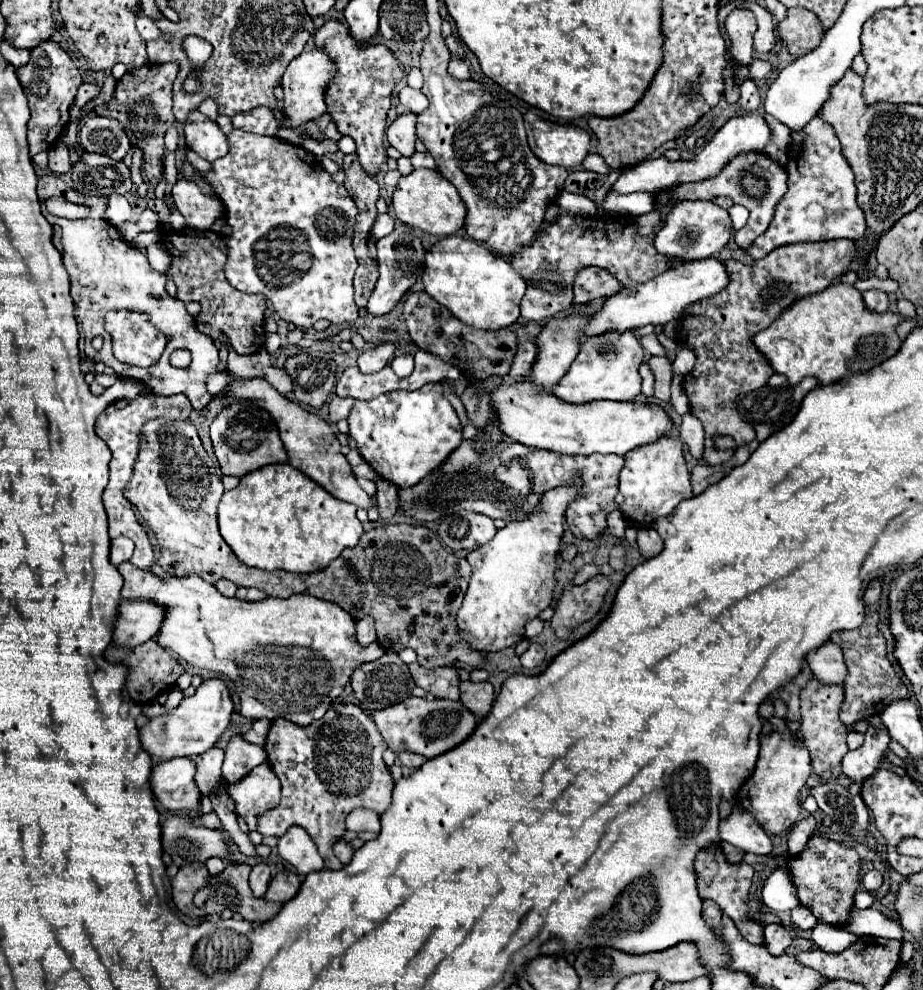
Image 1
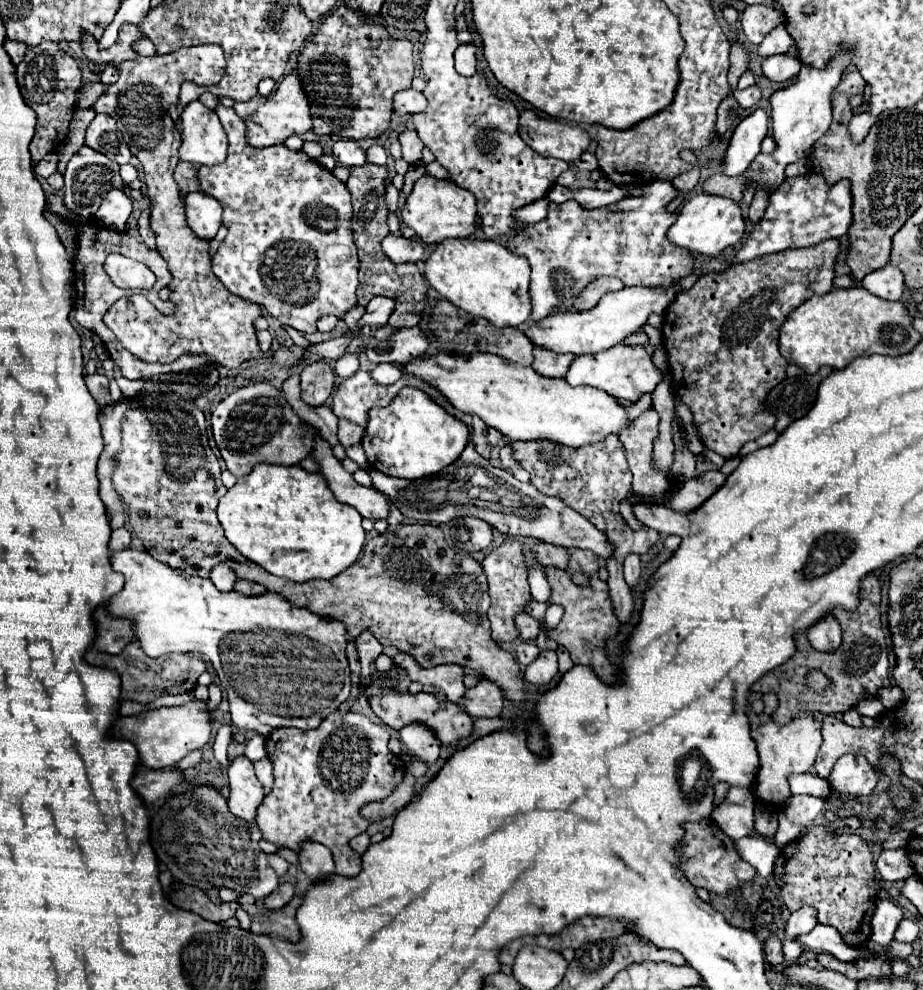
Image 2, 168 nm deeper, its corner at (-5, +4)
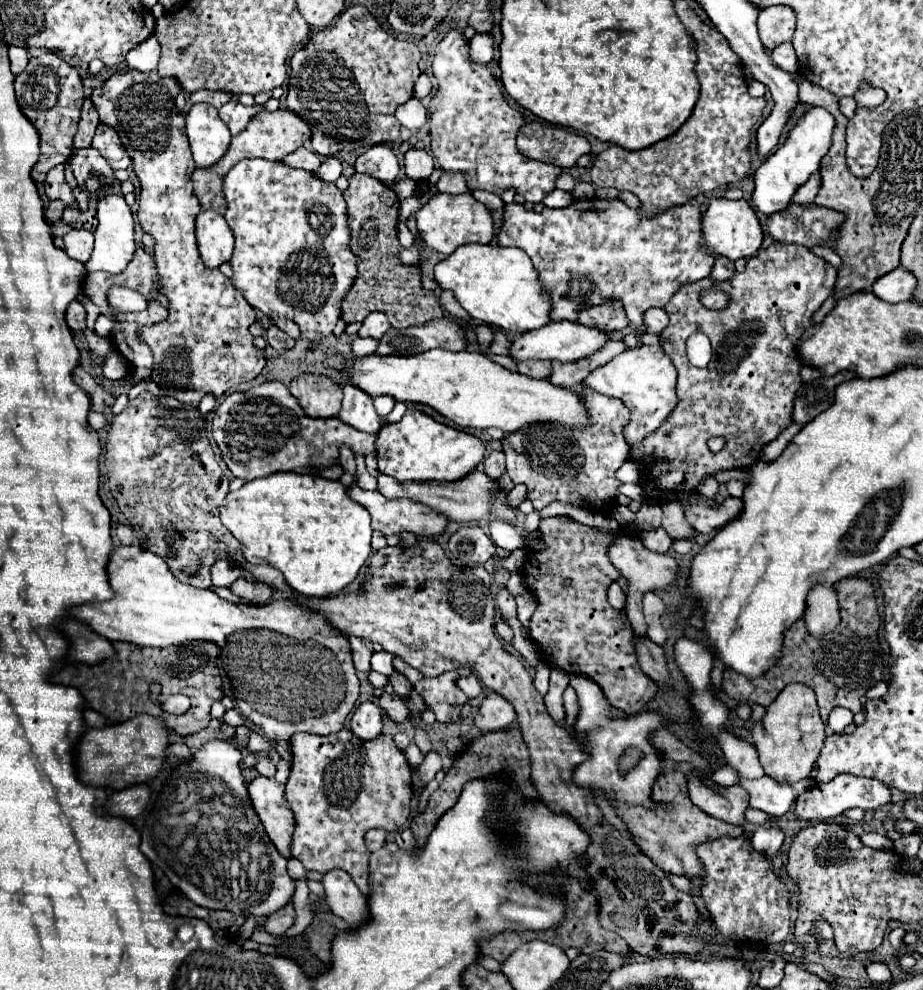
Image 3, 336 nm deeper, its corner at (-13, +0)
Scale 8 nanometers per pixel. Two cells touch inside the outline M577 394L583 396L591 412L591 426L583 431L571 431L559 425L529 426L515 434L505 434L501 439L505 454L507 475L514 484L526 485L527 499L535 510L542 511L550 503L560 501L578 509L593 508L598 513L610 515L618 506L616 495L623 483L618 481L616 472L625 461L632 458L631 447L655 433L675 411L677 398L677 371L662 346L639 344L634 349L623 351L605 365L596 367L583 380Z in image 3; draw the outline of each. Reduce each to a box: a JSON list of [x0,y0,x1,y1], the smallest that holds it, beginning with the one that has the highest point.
[[581,344,677,447],[501,389,632,515]]

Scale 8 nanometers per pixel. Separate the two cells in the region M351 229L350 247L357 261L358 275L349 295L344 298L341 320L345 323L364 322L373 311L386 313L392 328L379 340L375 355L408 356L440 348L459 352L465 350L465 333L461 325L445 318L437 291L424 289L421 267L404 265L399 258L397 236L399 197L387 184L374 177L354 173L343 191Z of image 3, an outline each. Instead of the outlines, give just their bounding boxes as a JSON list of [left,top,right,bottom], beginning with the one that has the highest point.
[[341,172,445,329],[375,319,466,355]]

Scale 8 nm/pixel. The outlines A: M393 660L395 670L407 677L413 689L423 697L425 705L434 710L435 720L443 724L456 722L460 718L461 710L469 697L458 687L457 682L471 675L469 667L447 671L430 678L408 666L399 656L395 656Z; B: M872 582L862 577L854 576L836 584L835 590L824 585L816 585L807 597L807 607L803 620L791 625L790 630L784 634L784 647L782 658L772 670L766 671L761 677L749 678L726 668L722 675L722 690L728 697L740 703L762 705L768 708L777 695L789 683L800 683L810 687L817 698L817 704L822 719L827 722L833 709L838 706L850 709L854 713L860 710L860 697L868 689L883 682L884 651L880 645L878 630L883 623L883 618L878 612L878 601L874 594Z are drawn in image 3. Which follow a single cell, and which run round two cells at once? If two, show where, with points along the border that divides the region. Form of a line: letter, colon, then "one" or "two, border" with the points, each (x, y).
A: one
B: two, border (835, 589), (840, 615), (836, 628), (822, 637), (813, 637), (806, 630), (803, 620)

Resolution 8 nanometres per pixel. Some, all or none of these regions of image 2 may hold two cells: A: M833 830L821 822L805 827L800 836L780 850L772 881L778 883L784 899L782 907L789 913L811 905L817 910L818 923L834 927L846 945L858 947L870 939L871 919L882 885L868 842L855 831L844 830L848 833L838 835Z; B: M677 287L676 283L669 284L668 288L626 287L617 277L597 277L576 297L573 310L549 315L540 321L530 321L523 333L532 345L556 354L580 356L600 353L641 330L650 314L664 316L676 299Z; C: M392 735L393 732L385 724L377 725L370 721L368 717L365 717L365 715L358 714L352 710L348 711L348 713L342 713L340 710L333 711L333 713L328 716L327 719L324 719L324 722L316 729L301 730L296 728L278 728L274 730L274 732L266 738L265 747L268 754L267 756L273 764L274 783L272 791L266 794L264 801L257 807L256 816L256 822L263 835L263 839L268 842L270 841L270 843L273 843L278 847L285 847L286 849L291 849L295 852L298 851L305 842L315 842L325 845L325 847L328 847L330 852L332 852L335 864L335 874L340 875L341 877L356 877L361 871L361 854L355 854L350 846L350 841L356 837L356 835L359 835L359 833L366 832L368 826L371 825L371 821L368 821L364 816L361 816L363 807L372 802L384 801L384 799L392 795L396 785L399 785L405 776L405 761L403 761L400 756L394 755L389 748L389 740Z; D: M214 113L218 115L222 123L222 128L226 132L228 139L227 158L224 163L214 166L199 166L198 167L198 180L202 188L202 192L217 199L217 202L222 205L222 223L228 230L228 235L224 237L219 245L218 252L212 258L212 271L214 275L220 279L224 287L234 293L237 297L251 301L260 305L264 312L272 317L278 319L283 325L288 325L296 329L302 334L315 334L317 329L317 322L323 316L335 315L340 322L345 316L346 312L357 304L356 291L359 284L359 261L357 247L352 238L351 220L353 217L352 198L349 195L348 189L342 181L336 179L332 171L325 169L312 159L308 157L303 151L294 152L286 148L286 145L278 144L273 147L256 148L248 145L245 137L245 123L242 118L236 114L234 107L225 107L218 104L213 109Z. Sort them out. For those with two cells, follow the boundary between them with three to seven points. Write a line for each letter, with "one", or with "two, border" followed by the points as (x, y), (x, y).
A: one
B: two, border (624, 285), (620, 290), (608, 292), (594, 306), (587, 310), (573, 310)
C: one
D: one

